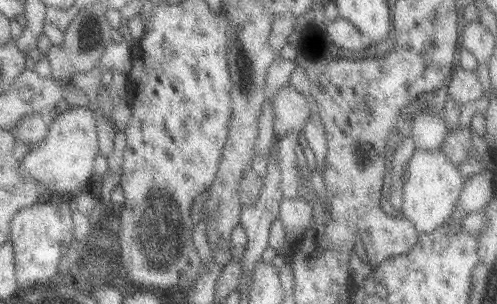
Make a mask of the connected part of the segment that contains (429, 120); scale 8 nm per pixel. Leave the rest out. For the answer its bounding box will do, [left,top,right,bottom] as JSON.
[410,109,448,151]

